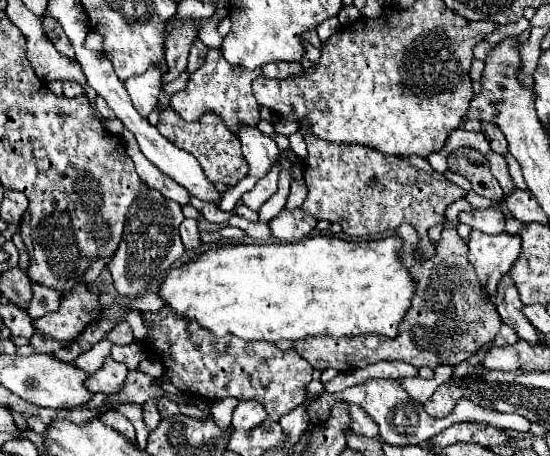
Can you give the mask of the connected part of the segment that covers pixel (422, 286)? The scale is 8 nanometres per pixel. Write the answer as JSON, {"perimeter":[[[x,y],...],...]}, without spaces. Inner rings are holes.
{"perimeter":[[[444,219],[442,241],[436,243],[436,257],[408,267],[414,277],[416,291],[412,305],[402,317],[398,335],[394,339],[382,335],[366,337],[306,337],[294,341],[294,349],[314,367],[334,367],[339,372],[364,368],[378,361],[406,361],[414,367],[438,367],[440,363],[462,363],[476,349],[490,343],[498,333],[502,321],[490,299],[482,295],[474,267],[468,263],[466,241]]]}

